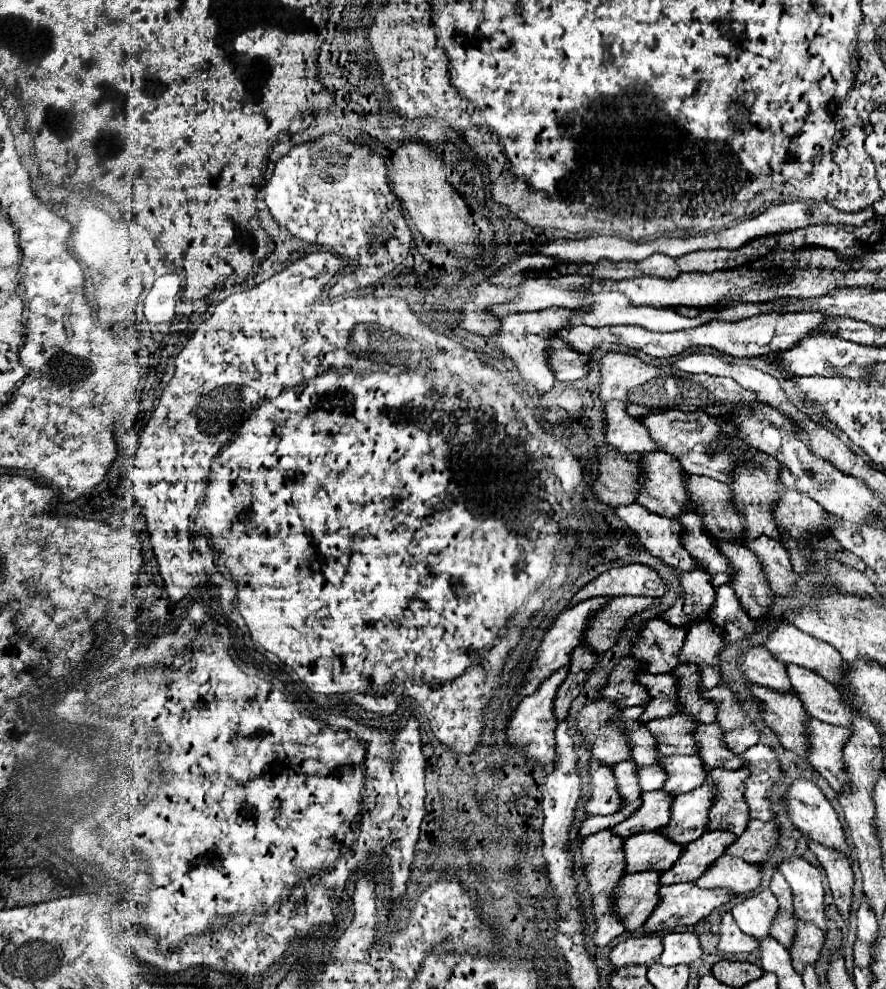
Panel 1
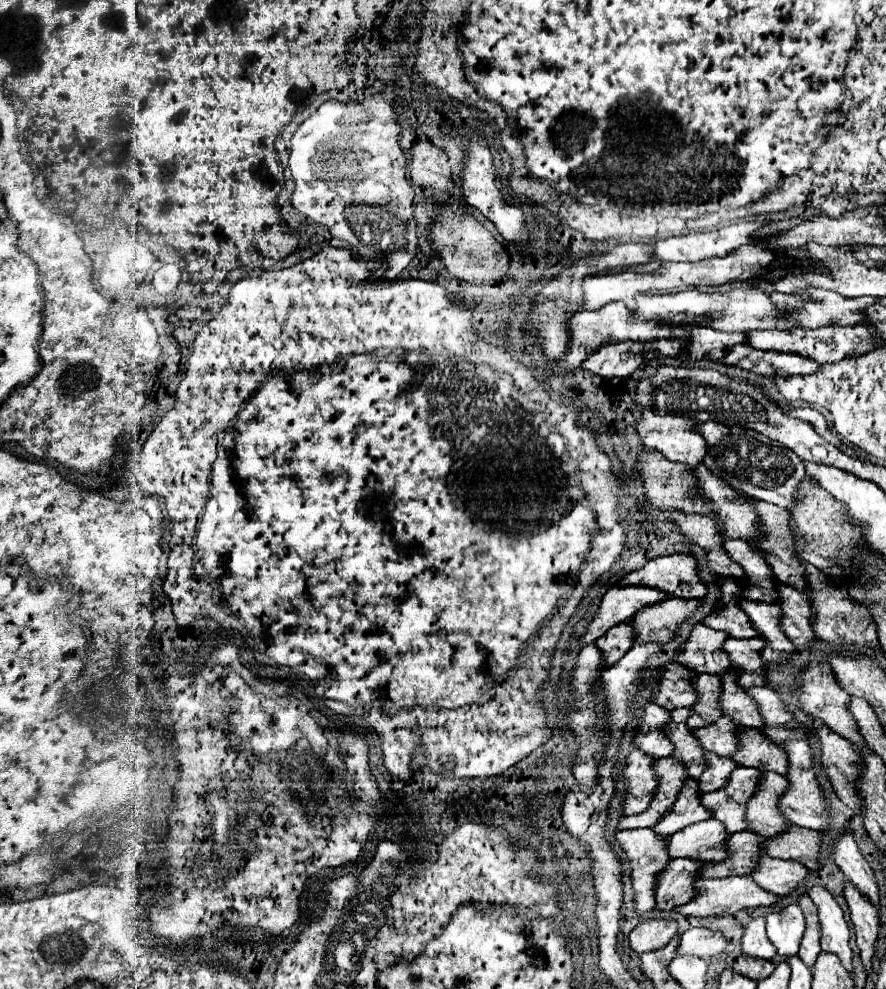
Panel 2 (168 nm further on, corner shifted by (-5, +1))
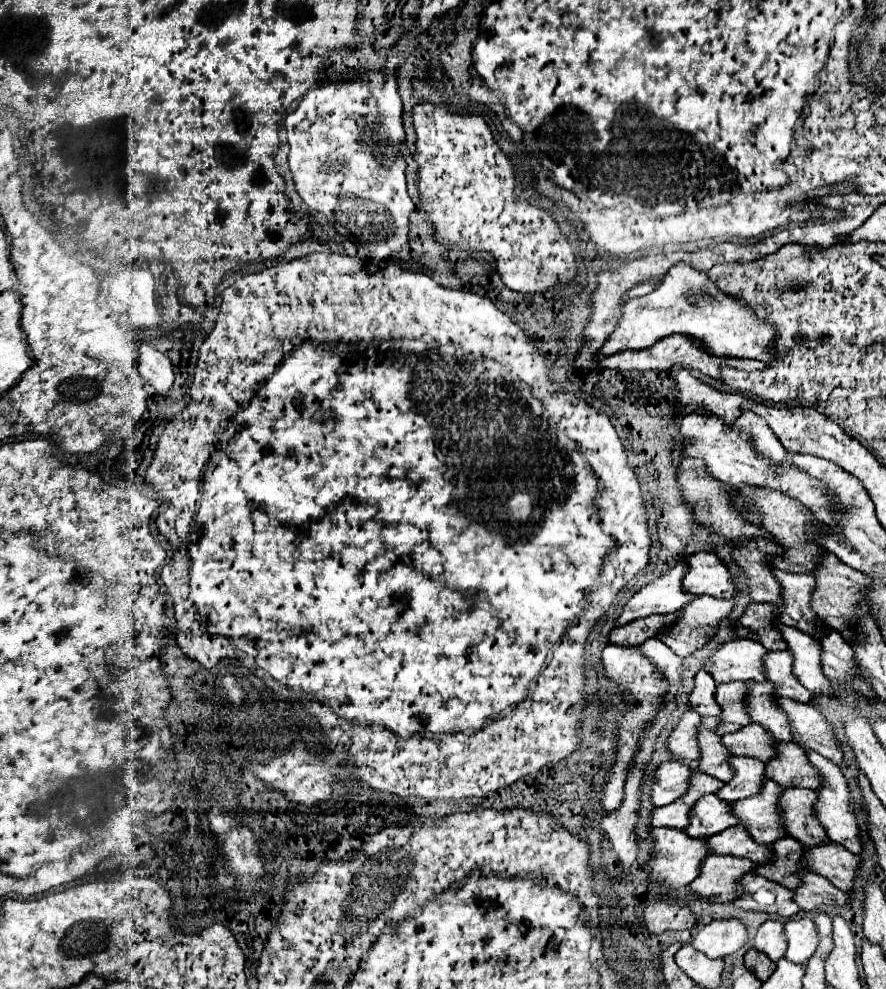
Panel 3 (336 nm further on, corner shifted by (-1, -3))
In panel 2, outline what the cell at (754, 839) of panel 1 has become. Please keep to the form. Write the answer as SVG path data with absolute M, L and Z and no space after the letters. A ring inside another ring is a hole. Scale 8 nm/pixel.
M790 826L788 832L768 838L762 850L772 858L796 860L796 862L802 862L806 868L818 872L822 868L822 864L818 862L822 838L824 838L822 832L800 828L800 826Z

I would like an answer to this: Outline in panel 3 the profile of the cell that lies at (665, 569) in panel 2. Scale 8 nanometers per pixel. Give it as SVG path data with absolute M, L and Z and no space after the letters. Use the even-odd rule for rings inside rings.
M698 552L684 560L686 574L682 578L682 590L688 594L708 594L714 598L732 598L734 584L726 566L718 560L716 554Z

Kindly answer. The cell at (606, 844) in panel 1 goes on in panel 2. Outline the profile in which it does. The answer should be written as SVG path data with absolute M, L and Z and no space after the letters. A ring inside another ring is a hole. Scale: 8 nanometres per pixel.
M636 828L618 832L616 840L632 862L636 910L640 914L648 912L654 908L656 876L668 866L668 860L672 860L668 848L664 848L664 836L652 832L652 828Z

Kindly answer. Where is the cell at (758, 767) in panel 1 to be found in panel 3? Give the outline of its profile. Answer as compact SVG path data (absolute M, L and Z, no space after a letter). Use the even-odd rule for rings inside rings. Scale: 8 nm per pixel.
M806 750L806 756L808 756L808 762L812 764L812 768L818 772L820 776L820 788L816 790L816 804L814 804L814 812L816 812L816 818L820 820L820 824L824 826L828 838L832 842L838 842L842 844L844 848L848 848L850 852L854 854L860 854L862 852L862 844L858 840L858 824L856 824L856 816L850 808L850 794L848 794L848 786L846 786L846 778L842 776L842 770L826 760L824 756L820 756L818 752L814 750Z

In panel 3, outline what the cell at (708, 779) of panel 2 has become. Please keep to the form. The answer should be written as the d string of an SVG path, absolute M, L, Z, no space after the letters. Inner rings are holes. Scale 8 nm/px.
M732 756L728 762L734 776L716 792L716 796L726 802L736 802L756 794L760 790L760 780L764 778L764 762L738 756Z

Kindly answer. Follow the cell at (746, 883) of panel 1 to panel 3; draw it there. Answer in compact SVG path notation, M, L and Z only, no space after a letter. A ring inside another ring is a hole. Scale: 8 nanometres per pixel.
M800 872L802 884L794 890L794 902L800 906L800 910L816 910L824 904L846 904L848 896L846 892L834 888L824 880L824 876L814 874L814 872Z

